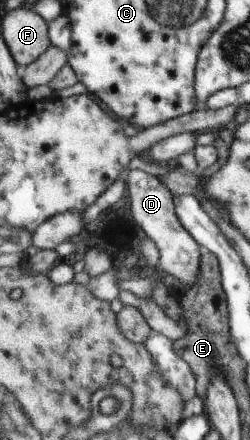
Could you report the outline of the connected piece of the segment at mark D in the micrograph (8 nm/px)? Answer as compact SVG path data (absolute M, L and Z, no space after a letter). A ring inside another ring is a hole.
M139 169L130 170L125 183L127 194L129 194L129 212L131 212L133 220L137 222L137 226L157 247L158 263L156 268L177 278L177 282L180 284L179 288L189 289L198 277L202 249L175 216L172 194L169 189L159 178Z

